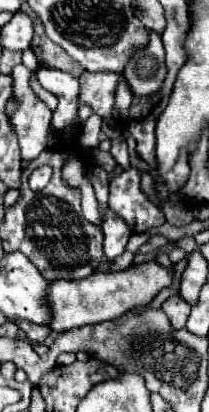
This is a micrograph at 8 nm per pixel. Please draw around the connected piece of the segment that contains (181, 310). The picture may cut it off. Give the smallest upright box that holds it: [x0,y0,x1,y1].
[161,294,189,330]

